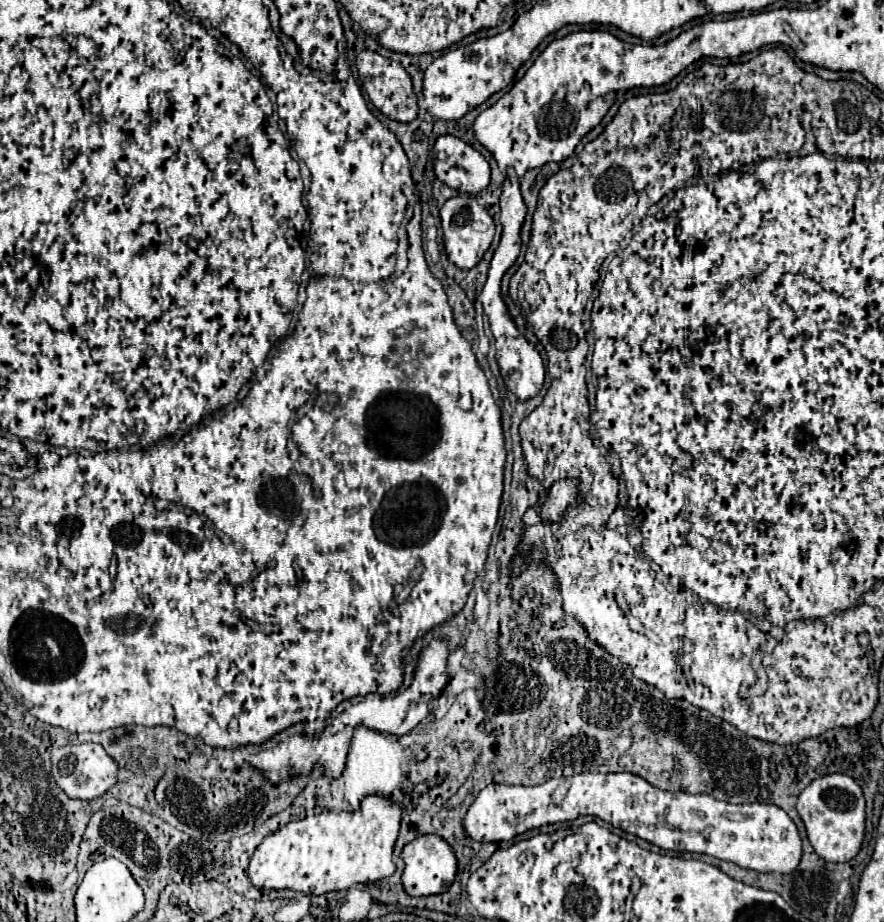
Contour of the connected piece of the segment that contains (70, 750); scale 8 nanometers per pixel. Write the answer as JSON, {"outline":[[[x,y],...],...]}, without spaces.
{"outline":[[[82,742],[82,744],[68,744],[62,748],[56,748],[52,752],[52,776],[56,784],[70,796],[80,800],[94,800],[102,796],[108,788],[116,784],[118,764],[114,758],[106,754],[106,750],[100,744]]]}

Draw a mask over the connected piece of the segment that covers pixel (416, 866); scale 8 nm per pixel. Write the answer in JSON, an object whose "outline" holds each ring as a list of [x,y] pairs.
{"outline":[[[426,834],[420,836],[412,842],[408,842],[402,848],[402,860],[404,860],[404,874],[402,874],[402,886],[406,894],[410,896],[430,896],[430,894],[440,894],[444,892],[456,874],[456,856],[452,848],[436,834]]]}

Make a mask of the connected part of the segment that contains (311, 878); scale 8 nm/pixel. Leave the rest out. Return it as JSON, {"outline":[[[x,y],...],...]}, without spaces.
{"outline":[[[368,796],[362,800],[358,812],[322,812],[316,816],[306,816],[302,820],[288,822],[284,828],[266,836],[262,844],[250,858],[248,878],[256,888],[264,890],[296,890],[304,894],[326,894],[332,890],[346,890],[354,884],[376,882],[386,876],[392,876],[396,866],[392,864],[392,850],[400,830],[400,808],[386,798]]]}

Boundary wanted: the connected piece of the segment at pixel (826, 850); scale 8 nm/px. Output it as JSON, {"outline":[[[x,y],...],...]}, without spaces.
{"outline":[[[828,774],[816,778],[802,790],[798,796],[798,814],[806,824],[808,840],[814,846],[816,854],[826,862],[848,862],[852,860],[862,846],[864,822],[866,822],[866,804],[862,788],[846,774]]]}

